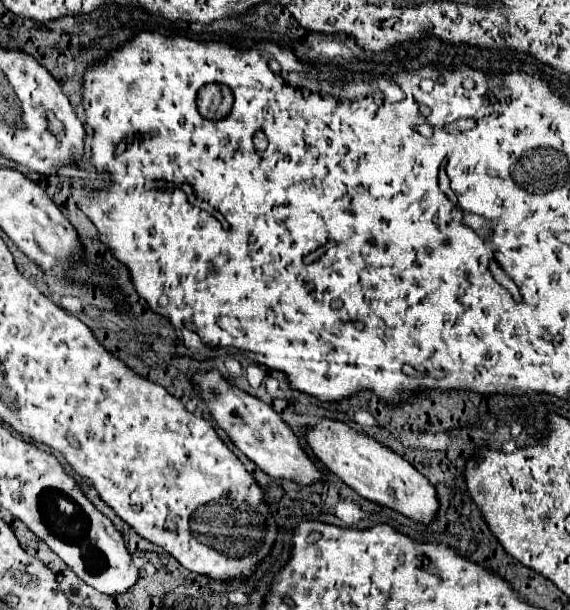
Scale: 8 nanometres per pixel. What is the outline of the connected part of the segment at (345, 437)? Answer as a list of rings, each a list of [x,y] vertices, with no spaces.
[[[319,420],[317,426],[307,430],[307,442],[319,460],[351,486],[363,498],[397,510],[415,522],[433,522],[437,518],[437,492],[409,462],[381,446],[377,440],[355,432],[351,426],[337,420]]]

